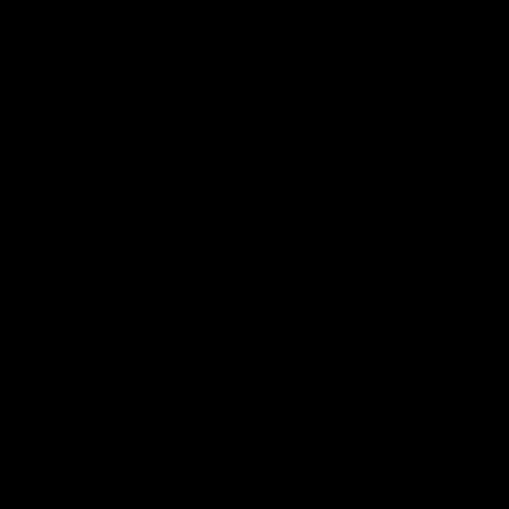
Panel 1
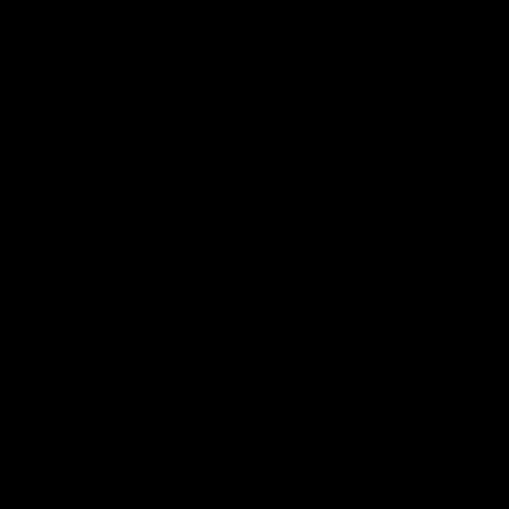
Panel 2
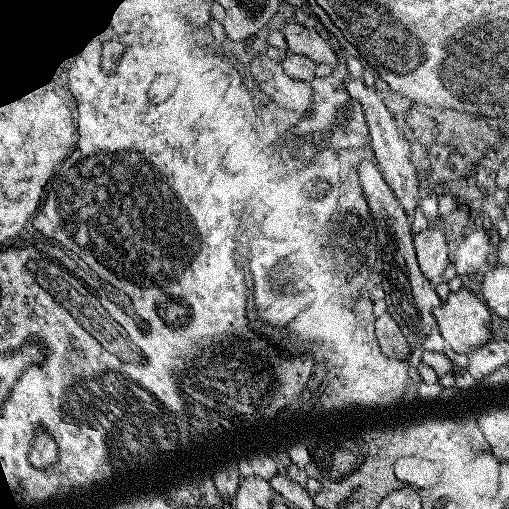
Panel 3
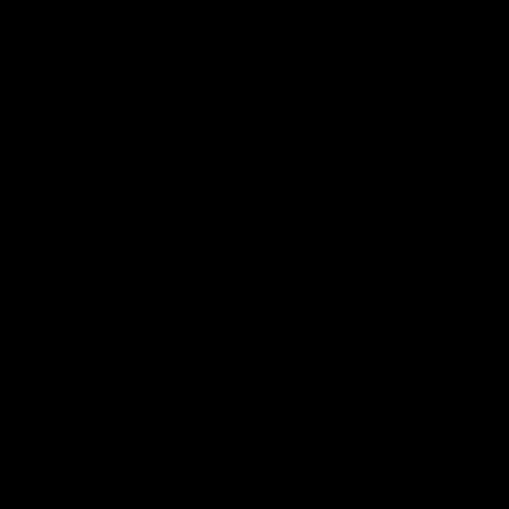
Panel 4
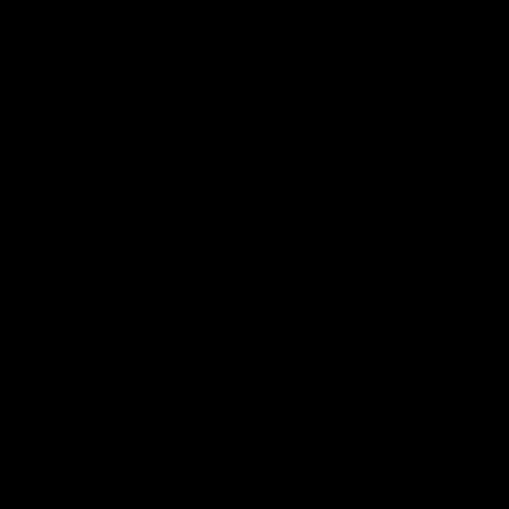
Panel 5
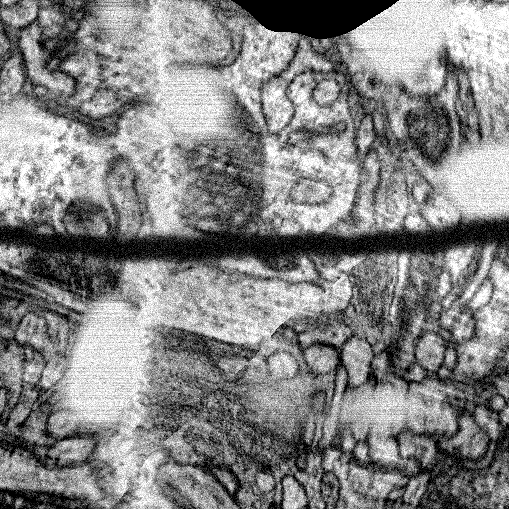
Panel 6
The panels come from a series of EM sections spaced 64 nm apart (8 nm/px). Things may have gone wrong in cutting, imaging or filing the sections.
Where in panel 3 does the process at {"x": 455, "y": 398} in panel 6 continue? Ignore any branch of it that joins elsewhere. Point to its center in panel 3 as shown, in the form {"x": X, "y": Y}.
{"x": 464, "y": 323}

